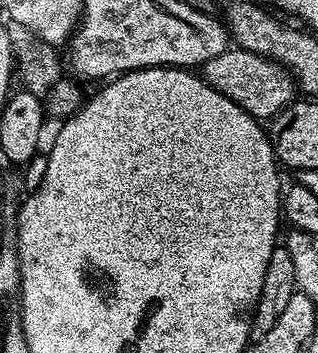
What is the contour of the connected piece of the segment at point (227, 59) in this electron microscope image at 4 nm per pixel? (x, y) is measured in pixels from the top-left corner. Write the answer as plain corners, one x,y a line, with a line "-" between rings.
230,47
223,51
223,55
215,55
215,59
207,59
207,63
203,66
203,76
210,87
219,91
219,95
227,95
227,99
239,103
239,107
243,107
247,115
257,118
262,123
276,117
279,111
283,111
295,99
295,82
288,69
277,61
260,57
246,49

